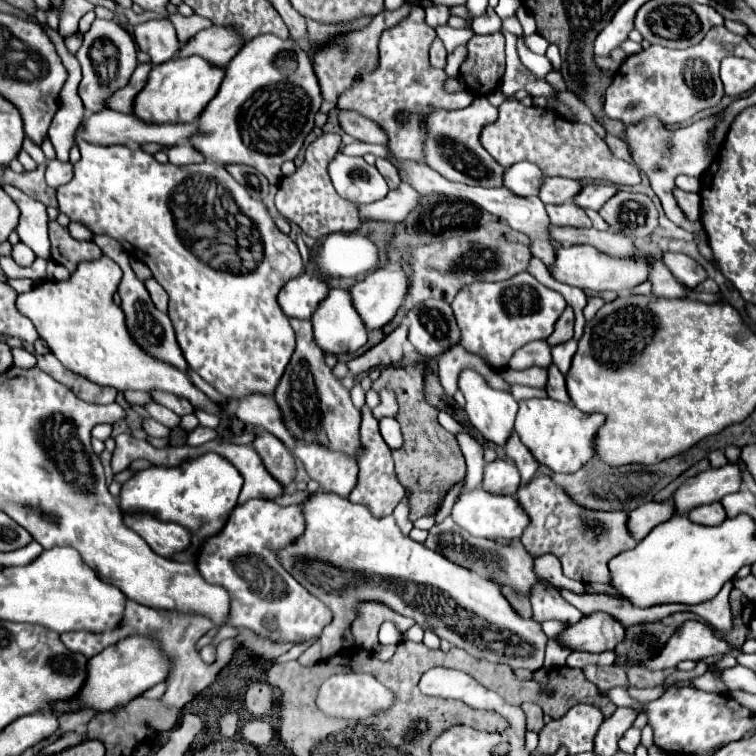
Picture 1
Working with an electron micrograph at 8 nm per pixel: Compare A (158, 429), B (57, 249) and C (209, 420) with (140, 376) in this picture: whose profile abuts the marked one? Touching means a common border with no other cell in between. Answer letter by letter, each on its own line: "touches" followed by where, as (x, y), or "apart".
A: apart
B: touches (86, 260)
C: touches (209, 412)

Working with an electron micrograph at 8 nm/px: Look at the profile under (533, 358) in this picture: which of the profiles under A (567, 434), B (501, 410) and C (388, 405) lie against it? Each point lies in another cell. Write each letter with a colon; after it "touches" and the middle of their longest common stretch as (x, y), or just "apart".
A: apart
B: apart
C: apart

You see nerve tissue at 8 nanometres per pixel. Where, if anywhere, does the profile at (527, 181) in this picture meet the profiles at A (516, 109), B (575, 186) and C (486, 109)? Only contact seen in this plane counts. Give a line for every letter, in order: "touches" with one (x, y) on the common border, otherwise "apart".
A: touches (531, 162)
B: touches (540, 186)
C: touches (503, 177)

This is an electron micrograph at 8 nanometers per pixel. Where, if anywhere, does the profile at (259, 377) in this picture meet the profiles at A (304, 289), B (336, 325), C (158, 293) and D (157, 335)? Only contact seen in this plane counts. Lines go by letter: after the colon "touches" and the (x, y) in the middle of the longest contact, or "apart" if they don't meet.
A: touches (278, 294)
B: apart
C: touches (164, 291)
D: touches (176, 339)

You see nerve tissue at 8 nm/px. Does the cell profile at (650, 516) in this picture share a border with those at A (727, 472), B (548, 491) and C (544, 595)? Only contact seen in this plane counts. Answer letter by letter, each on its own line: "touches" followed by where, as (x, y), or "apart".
A: touches (674, 507)
B: touches (629, 531)
C: apart

